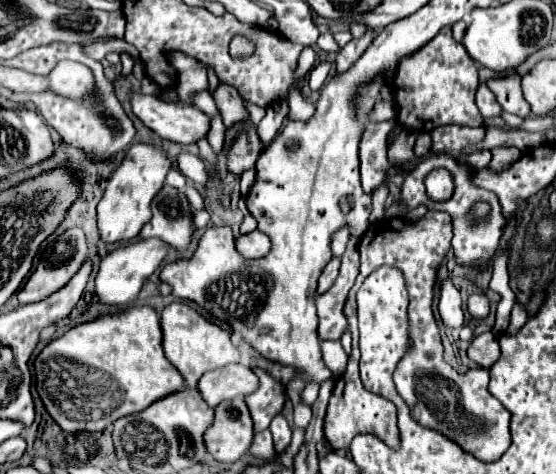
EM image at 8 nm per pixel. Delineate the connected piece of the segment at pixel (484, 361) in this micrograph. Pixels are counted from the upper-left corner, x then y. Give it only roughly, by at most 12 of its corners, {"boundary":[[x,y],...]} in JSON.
{"boundary":[[492,333],[472,339],[468,357],[490,367],[500,357],[500,347]]}

